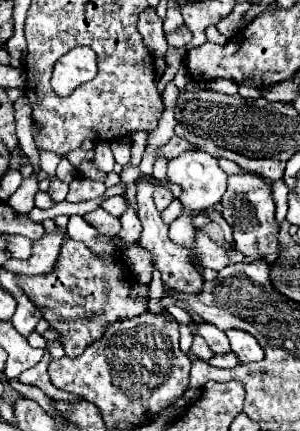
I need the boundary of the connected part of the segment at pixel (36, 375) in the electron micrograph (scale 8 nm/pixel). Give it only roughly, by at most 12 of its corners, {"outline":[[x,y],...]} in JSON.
{"outline":[[47,348],[44,357],[33,368],[22,372],[18,379],[40,388],[47,396],[66,402],[80,402],[80,396],[56,390],[50,382]]}

